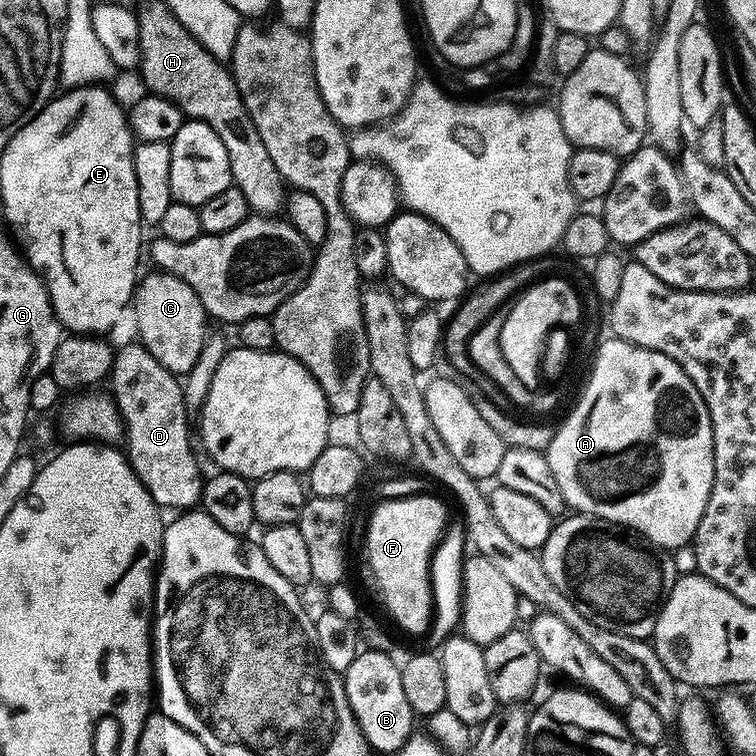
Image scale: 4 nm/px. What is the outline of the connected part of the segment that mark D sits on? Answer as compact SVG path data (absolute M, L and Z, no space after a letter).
M133 342L133 344L124 344L121 348L115 349L112 358L112 371L110 373L110 387L111 395L114 397L116 404L120 407L120 414L124 418L126 425L126 455L128 457L128 463L131 464L132 469L136 471L136 477L142 481L146 486L148 493L154 498L154 502L161 509L167 510L167 508L180 508L176 510L192 510L201 503L201 489L202 489L202 477L200 478L200 468L196 465L196 456L192 453L192 444L188 441L188 417L189 413L184 406L184 390L181 381L178 379L177 373L166 370L166 366L162 366L162 362L158 362L158 358L154 358L154 354L150 354L150 350L146 350L143 344L139 342Z

